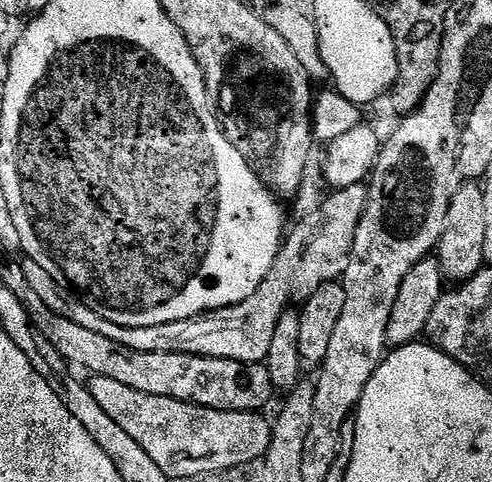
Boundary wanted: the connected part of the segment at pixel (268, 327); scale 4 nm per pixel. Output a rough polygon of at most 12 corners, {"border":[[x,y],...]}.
{"border":[[366,183],[334,189],[290,229],[255,293],[148,328],[89,310],[37,262],[49,310],[135,352],[261,364],[277,322],[338,281]]}

